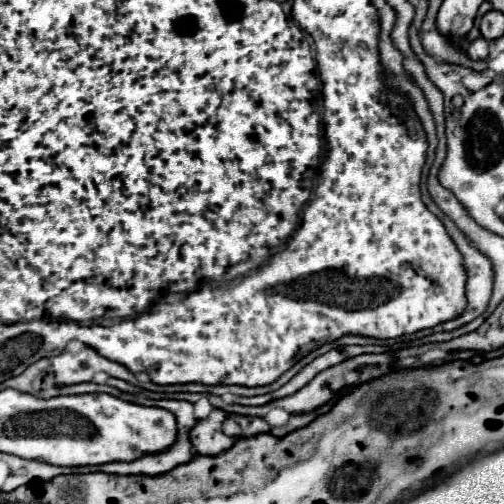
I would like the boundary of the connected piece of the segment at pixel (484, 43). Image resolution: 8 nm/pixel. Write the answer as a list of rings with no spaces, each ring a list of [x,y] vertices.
[[[483,37],[475,39],[473,43],[469,43],[467,53],[469,53],[471,59],[487,59],[487,55],[489,55],[489,41],[483,39]]]

